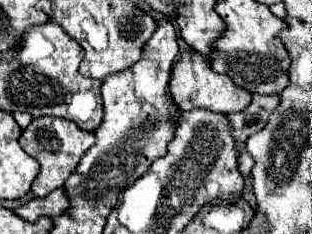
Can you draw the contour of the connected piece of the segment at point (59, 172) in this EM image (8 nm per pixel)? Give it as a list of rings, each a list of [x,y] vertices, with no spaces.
[[[41,116],[41,118],[33,118],[31,124],[23,130],[23,134],[19,138],[19,144],[29,156],[33,156],[41,164],[41,170],[39,170],[33,186],[31,186],[31,192],[35,196],[43,198],[49,192],[53,192],[55,188],[61,188],[65,184],[67,176],[79,164],[83,152],[89,150],[95,144],[95,136],[93,136],[93,132],[85,132],[85,130],[77,128],[77,124],[73,124],[65,118]]]

